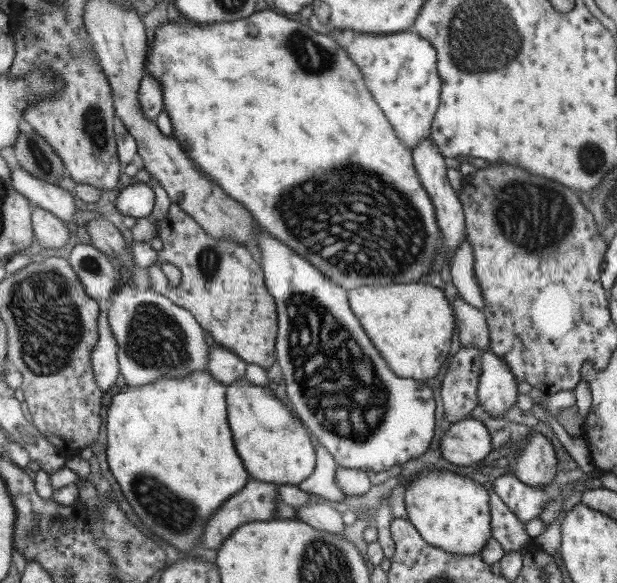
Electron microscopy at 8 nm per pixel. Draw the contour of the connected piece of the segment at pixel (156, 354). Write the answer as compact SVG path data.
M141 286L121 287L112 298L112 305L108 310L110 327L116 336L120 350L120 373L124 377L125 385L145 386L163 378L185 378L198 370L208 370L211 345L207 342L207 336L203 332L202 323L186 307L179 306L174 299L167 295L159 294L153 288L141 288Z

